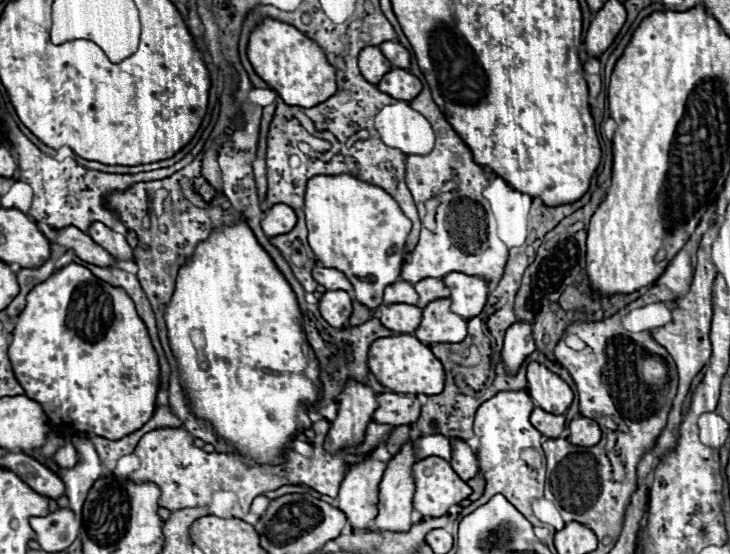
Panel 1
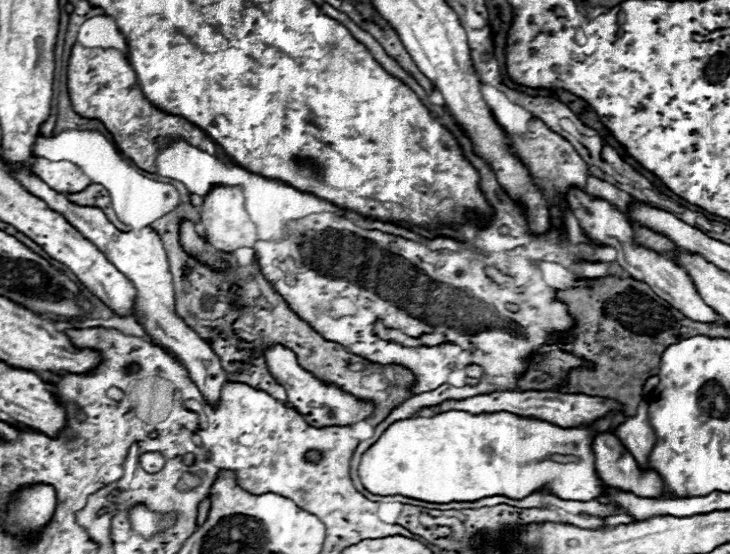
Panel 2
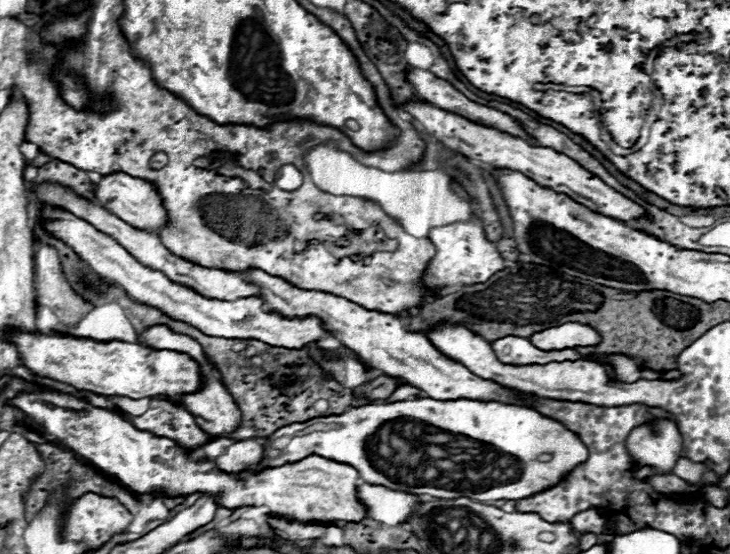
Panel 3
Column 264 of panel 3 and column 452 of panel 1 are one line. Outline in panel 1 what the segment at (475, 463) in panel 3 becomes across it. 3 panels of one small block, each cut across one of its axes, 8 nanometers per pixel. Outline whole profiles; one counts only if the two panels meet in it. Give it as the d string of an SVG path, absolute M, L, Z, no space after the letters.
M460 438L452 440L452 460L450 460L450 464L456 470L456 474L466 482L478 474L476 452L472 452L472 448Z

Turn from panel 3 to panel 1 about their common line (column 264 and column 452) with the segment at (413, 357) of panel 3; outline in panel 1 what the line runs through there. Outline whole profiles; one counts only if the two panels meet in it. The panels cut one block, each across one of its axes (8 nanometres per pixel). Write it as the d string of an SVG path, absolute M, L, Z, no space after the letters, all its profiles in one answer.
M450 272L444 276L444 284L450 288L452 310L464 320L478 316L488 298L488 284L476 276L468 276L462 272Z

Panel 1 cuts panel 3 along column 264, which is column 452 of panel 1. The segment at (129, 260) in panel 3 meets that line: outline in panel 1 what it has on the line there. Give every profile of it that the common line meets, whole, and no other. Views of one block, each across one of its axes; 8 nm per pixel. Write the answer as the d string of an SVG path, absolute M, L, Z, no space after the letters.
M442 298L442 300L434 300L430 302L426 308L422 308L422 322L416 330L416 338L424 344L458 344L460 340L464 340L466 336L466 320L462 320L458 314L454 314L450 310L450 300Z

